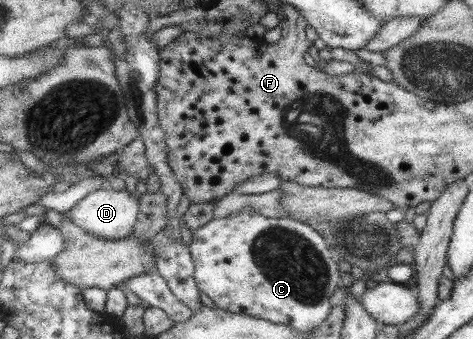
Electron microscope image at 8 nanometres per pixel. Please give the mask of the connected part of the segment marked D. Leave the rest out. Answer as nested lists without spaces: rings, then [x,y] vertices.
[[[104,186],[81,198],[75,206],[69,211],[69,219],[79,229],[86,230],[87,233],[95,235],[95,237],[103,237],[103,239],[123,239],[133,231],[135,215],[138,215],[137,209],[138,195],[127,193],[126,189],[121,191],[112,190],[110,187]]]

